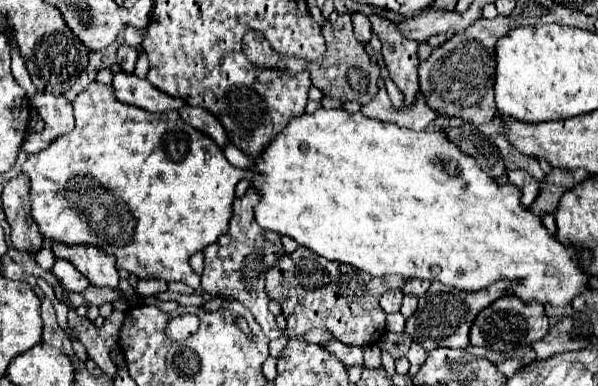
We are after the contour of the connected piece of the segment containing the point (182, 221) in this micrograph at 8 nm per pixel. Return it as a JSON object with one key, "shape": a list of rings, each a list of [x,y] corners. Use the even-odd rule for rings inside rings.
{"shape":[[[98,82],[88,84],[88,88],[76,96],[72,106],[74,106],[76,128],[70,134],[54,140],[48,150],[42,150],[38,154],[30,154],[28,160],[22,166],[22,172],[28,174],[28,178],[32,182],[32,186],[30,186],[32,218],[38,224],[42,238],[46,242],[58,240],[58,242],[66,242],[66,244],[92,244],[92,246],[98,246],[98,248],[102,248],[106,252],[112,252],[116,256],[116,266],[118,268],[124,268],[126,272],[138,276],[140,280],[158,278],[158,280],[164,280],[164,282],[184,282],[184,284],[188,284],[192,288],[198,288],[200,286],[200,276],[194,274],[188,260],[190,260],[192,254],[196,254],[196,252],[204,250],[206,246],[214,244],[218,240],[218,236],[228,230],[230,210],[232,210],[232,202],[234,202],[234,188],[242,178],[246,178],[246,172],[242,168],[232,166],[224,158],[220,146],[216,146],[214,140],[206,138],[206,134],[202,134],[200,130],[194,130],[190,124],[182,122],[182,118],[178,118],[178,112],[152,114],[152,112],[146,112],[146,110],[142,110],[138,106],[126,106],[126,104],[122,104],[122,102],[118,102],[114,98],[114,92],[110,90],[110,86],[102,86]]]}

